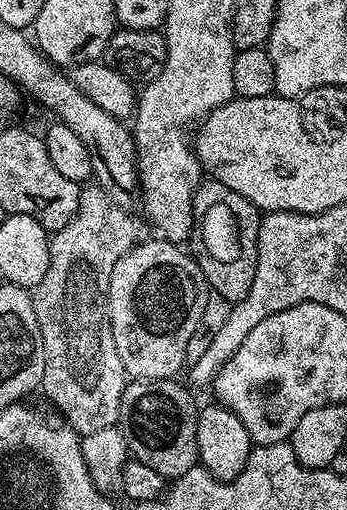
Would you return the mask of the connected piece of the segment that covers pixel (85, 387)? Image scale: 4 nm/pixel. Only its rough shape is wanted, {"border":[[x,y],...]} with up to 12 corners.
{"border":[[103,187],[31,292],[42,391],[81,437],[120,422],[108,290],[138,242]]}

